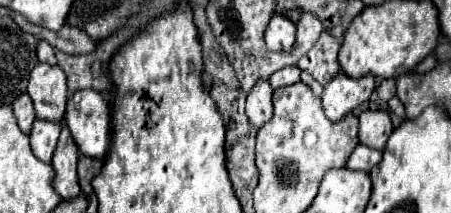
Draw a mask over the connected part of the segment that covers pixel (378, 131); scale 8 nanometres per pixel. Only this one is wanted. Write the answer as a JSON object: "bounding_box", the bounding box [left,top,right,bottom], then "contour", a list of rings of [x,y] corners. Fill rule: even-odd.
{"bounding_box":[358,110,392,150],"contour":[[[364,110],[358,116],[360,122],[360,144],[368,146],[368,148],[376,148],[376,150],[384,150],[386,140],[392,134],[392,122],[386,110]]]}

